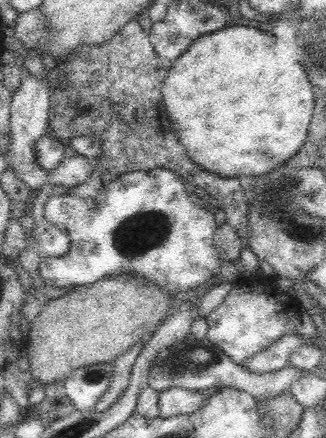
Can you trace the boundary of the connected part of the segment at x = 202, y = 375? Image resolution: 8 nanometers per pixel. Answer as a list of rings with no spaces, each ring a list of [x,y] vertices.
[[[189,333],[181,342],[159,349],[147,375],[149,385],[156,391],[162,391],[172,386],[198,391],[212,389],[212,387],[234,388],[242,393],[253,395],[257,401],[264,401],[264,399],[270,399],[289,389],[292,381],[305,373],[304,370],[298,370],[290,364],[275,372],[254,373],[248,371],[244,366],[234,363],[225,351],[218,351],[218,347],[210,345],[210,347],[203,348],[202,345],[204,345],[202,341]]]

